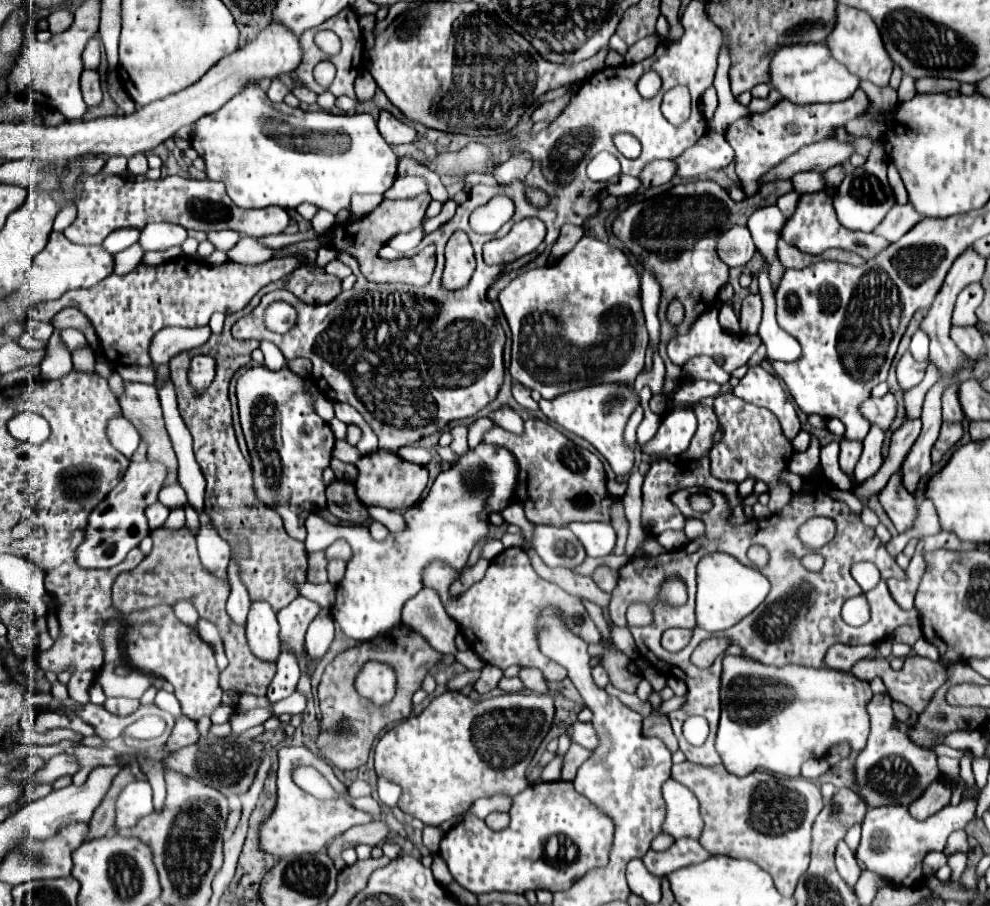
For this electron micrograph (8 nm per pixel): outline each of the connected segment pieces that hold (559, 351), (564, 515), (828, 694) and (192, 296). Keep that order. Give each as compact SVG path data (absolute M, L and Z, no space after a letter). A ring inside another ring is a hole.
M583 236L555 266L533 268L517 276L499 294L499 302L513 332L513 360L509 368L513 382L539 390L547 400L591 384L633 384L643 370L649 336L639 300L639 276L621 250L593 236Z
M531 418L525 422L525 434L515 436L503 428L491 428L483 442L511 450L519 462L517 500L525 506L525 516L533 524L567 526L571 522L611 522L613 500L607 494L607 476L603 462L589 450L573 444L551 424Z
M725 656L721 672L721 720L715 748L735 776L747 776L751 770L767 770L785 776L799 776L801 764L809 758L823 758L829 748L847 742L859 752L867 744L869 714L866 705L873 698L871 686L851 672L833 668L811 668L787 664L783 668L761 664L749 656Z
M177 258L163 262L159 266L147 266L139 262L139 266L125 276L107 276L99 284L83 290L69 290L59 300L47 300L31 306L27 310L29 318L35 320L51 320L57 310L65 306L79 308L87 316L101 342L101 350L109 362L115 364L153 366L157 386L169 376L169 366L153 364L149 358L149 344L155 332L165 326L181 326L195 328L209 324L213 312L231 314L243 310L249 300L269 282L281 280L295 268L303 266L301 258L271 258L263 264L245 266L245 264L223 264L209 266L195 262L191 258Z

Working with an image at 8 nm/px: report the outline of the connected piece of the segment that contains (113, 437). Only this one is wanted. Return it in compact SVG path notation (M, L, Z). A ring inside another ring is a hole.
M113 416L107 422L107 436L114 448L123 452L127 458L137 450L139 446L139 433L136 428L131 428L123 416Z

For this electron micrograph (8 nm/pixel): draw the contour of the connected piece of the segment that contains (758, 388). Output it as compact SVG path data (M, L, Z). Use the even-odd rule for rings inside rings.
M761 366L749 368L747 374L739 380L739 384L733 388L733 394L749 404L771 410L777 416L783 436L787 440L793 440L801 430L795 404L789 400L787 392L783 390L781 380L769 374L767 370L763 370Z

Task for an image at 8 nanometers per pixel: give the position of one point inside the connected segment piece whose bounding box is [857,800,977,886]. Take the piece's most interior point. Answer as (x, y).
(893, 843)

